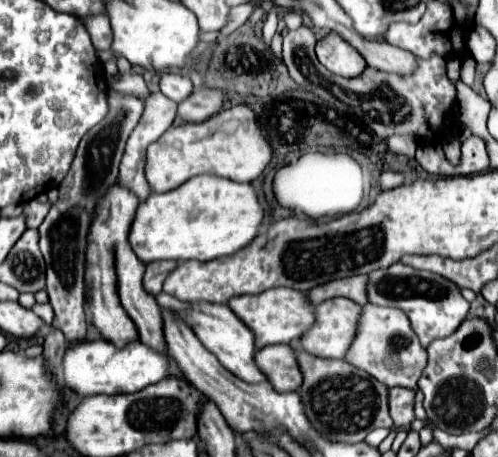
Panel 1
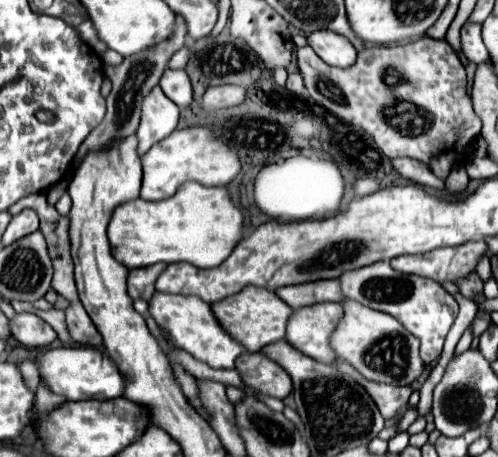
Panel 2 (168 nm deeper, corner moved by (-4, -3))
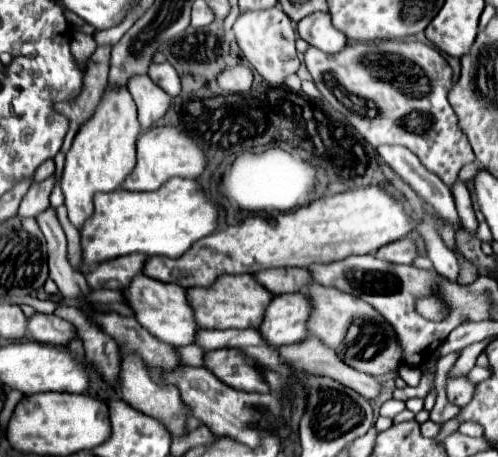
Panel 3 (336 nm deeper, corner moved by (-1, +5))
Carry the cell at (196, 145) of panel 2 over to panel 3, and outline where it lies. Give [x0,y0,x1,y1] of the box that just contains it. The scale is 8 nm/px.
[123,126,209,192]

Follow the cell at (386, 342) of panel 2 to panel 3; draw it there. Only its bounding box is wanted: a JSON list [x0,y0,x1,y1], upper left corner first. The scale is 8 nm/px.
[309,282,403,376]

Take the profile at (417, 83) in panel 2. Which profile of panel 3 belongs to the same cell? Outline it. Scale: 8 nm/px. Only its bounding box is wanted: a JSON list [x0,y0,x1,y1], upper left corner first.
[305,40,475,186]

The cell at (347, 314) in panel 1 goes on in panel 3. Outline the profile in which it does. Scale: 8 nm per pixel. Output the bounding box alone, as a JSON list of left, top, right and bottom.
[261,292,311,346]

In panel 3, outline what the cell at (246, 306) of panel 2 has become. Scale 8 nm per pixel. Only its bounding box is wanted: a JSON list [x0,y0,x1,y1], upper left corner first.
[189,276,273,330]

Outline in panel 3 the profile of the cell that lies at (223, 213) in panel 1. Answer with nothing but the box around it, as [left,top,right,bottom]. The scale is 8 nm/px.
[81,178,219,264]

